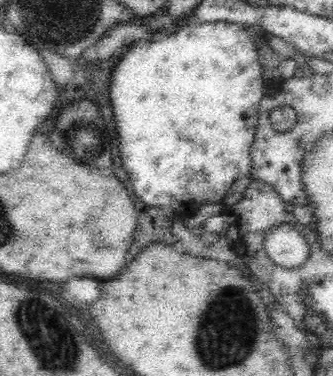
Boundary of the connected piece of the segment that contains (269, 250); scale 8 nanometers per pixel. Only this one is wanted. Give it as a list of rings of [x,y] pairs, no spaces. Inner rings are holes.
[[[287,223],[264,231],[264,252],[278,267],[301,268],[310,257],[310,246],[300,232]]]

